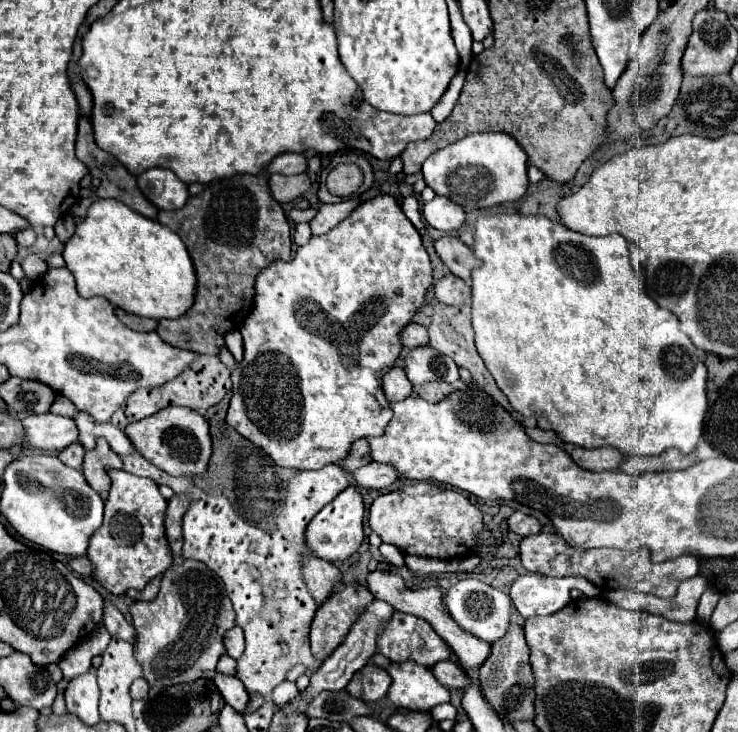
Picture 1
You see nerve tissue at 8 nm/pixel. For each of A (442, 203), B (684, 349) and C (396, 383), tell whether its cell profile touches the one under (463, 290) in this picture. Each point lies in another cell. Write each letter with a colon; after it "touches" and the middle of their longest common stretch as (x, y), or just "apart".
A: apart
B: touches (471, 291)
C: apart

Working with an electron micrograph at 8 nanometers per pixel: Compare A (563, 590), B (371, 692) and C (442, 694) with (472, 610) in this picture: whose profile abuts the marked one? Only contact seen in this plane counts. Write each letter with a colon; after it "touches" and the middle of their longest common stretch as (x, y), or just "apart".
A: touches (510, 599)
B: apart
C: apart

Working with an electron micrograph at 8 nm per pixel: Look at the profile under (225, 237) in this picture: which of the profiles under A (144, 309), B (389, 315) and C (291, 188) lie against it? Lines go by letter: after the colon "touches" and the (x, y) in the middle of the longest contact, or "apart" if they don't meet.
A: touches (191, 266)
B: touches (254, 286)
C: touches (270, 191)

